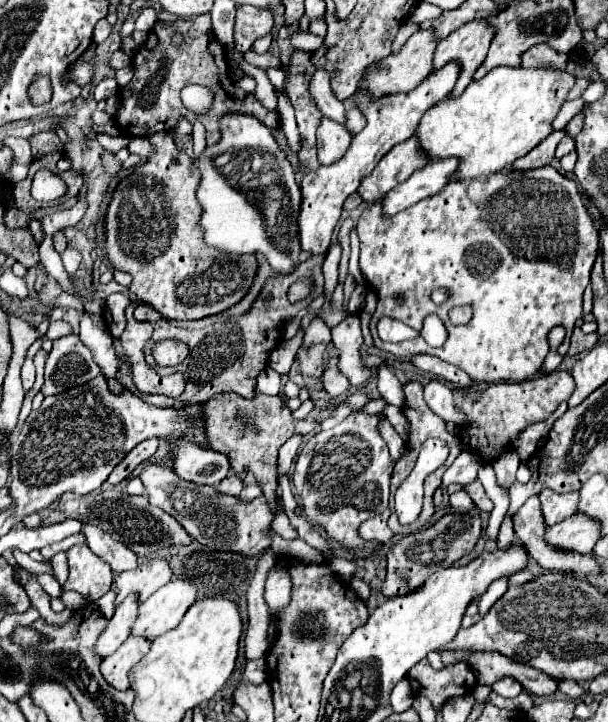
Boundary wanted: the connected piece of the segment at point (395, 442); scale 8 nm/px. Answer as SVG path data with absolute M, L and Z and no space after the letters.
M381 419L377 429L379 429L381 437L385 439L385 443L387 443L387 447L389 447L391 457L397 461L397 457L401 457L401 445L403 445L401 435L399 435L399 433L393 429L393 425L391 425L387 419Z

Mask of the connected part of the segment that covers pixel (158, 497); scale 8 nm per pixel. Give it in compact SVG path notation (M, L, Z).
M147 461L139 477L145 485L149 503L161 507L165 513L175 517L183 525L183 529L205 547L215 547L221 551L239 551L251 557L271 545L267 529L273 521L273 513L269 513L265 497L257 497L251 503L239 503L237 497L221 497L215 491L215 487L209 485L199 487L181 481L173 471L173 467L167 463Z

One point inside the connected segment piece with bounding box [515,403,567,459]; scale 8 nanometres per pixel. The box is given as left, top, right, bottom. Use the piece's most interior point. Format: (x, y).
(527, 445)

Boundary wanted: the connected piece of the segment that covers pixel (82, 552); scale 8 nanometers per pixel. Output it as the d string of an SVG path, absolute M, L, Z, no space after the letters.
M75 545L65 551L69 563L69 577L63 591L77 591L97 601L111 589L113 573L105 561L95 557L87 545Z

